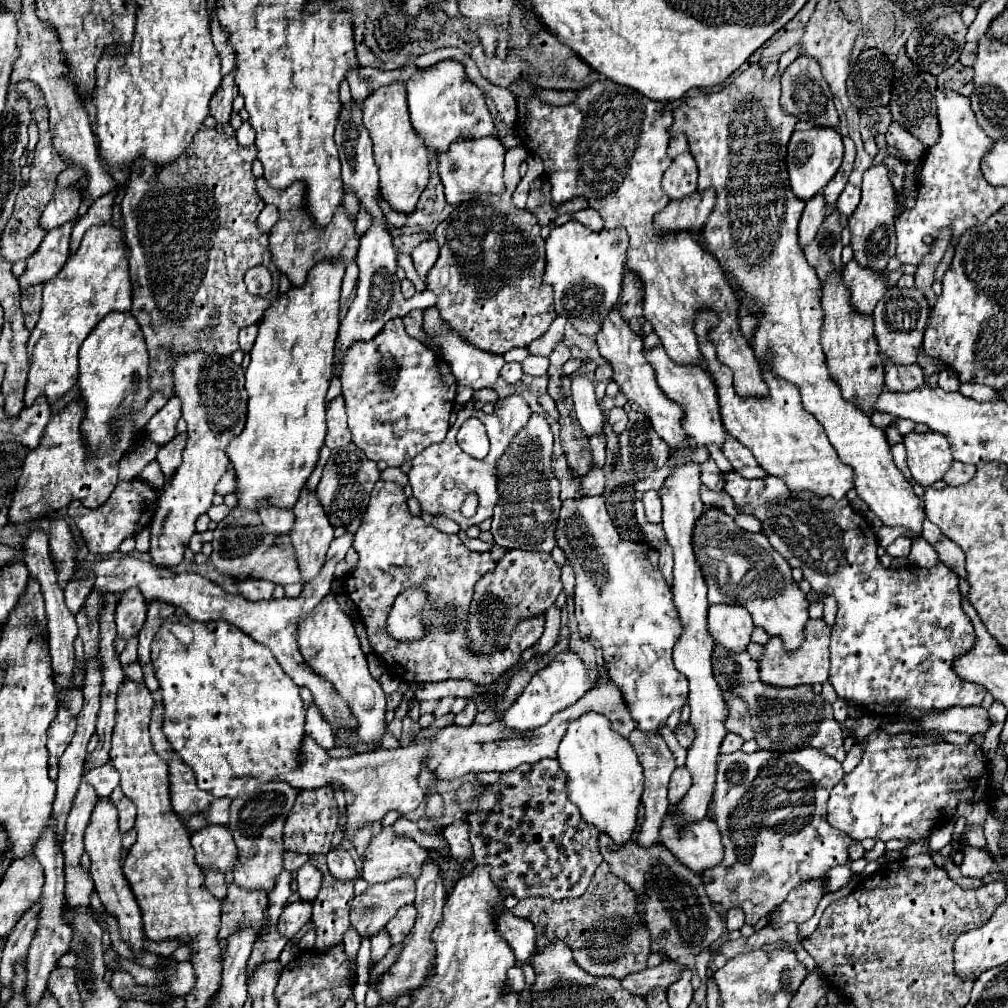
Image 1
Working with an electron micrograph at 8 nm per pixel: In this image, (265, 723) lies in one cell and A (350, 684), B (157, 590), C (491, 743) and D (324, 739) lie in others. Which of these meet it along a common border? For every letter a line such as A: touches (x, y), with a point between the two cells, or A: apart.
A: apart
B: touches (256, 641)
C: touches (297, 761)
D: touches (304, 723)

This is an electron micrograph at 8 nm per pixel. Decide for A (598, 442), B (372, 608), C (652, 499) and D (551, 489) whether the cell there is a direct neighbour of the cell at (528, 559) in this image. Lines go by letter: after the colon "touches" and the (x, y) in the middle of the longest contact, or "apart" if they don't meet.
A: apart
B: touches (469, 614)
C: apart
D: touches (529, 549)

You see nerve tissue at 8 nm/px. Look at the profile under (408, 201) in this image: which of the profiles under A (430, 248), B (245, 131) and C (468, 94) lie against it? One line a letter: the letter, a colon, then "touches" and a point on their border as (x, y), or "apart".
A: apart
B: apart
C: touches (412, 124)

